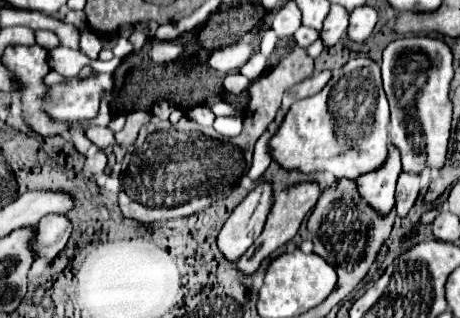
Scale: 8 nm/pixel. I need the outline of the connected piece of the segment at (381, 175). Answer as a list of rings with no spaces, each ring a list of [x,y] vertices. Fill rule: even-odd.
[[[388,145],[386,165],[380,165],[376,171],[364,173],[356,179],[362,199],[378,213],[388,213],[394,207],[394,187],[400,171],[402,167],[398,149],[394,149],[394,145]]]

